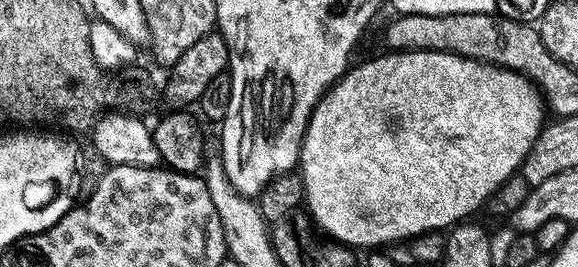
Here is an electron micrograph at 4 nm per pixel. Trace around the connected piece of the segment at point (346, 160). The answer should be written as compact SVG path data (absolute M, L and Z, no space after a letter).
M388 50L385 51L385 56L376 56L373 60L364 60L360 65L349 67L348 71L324 93L324 97L316 103L316 108L312 111L310 122L306 126L306 134L304 141L300 147L300 163L298 165L298 173L301 182L304 184L303 203L306 205L306 211L312 217L312 223L327 239L336 240L339 244L346 244L353 250L380 250L384 244L392 244L403 242L410 239L412 236L420 236L424 232L439 232L441 230L451 229L453 226L467 221L475 214L479 208L483 209L490 197L494 194L494 190L498 190L498 186L502 186L502 182L506 182L506 178L517 175L521 171L526 154L530 150L530 146L534 146L534 142L538 138L541 128L546 123L546 105L543 96L540 95L539 88L532 83L528 77L523 76L521 72L512 72L509 68L500 68L496 64L483 64L481 60L467 60L464 56L456 56L452 52L418 52L415 50Z

